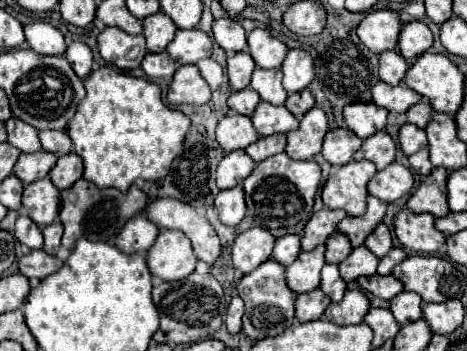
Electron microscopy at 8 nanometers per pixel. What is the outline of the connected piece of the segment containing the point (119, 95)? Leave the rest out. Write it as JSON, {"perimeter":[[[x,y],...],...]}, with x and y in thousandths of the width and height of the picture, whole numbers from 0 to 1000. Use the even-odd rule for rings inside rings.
{"perimeter":[[[221,188],[212,199],[199,199],[191,228],[182,228],[186,274],[173,291],[173,308],[165,313],[165,330],[148,348],[143,382],[156,399],[156,433],[178,456],[182,490],[178,507],[199,519],[208,536],[255,536],[263,547],[276,541],[276,530],[293,513],[340,513],[362,496],[366,462],[388,433],[396,387],[405,376],[409,342],[383,319],[366,313],[345,285],[345,251],[328,234],[315,234],[306,222],[272,217],[255,205],[251,194]]]}

